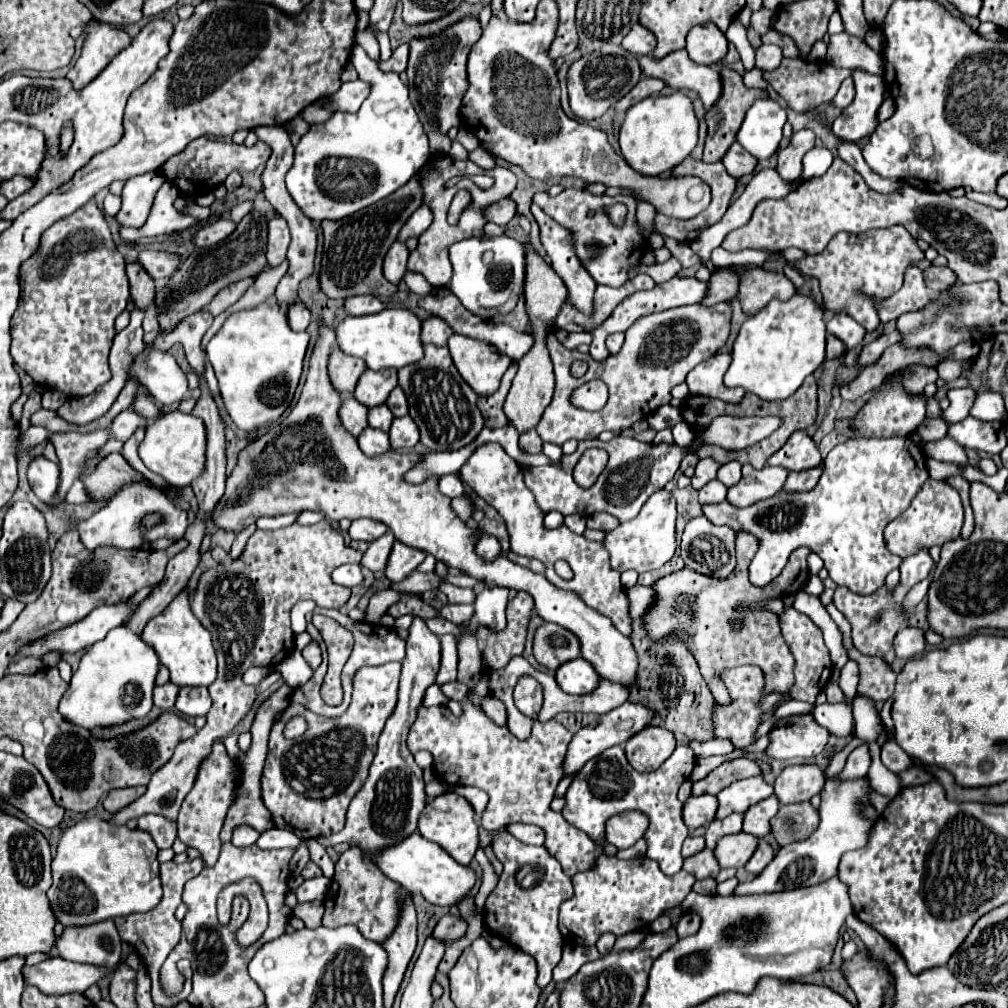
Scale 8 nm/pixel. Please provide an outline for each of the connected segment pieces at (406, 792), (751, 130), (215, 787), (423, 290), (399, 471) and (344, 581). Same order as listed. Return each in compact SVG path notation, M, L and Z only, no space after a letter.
M415 617L409 637L407 637L407 657L403 659L403 673L399 683L399 701L385 723L385 729L379 737L379 747L375 753L375 759L369 769L369 777L365 785L357 791L353 797L349 809L347 809L347 825L339 835L331 835L327 841L329 845L335 845L337 839L343 839L347 843L357 843L363 849L363 853L379 851L383 847L389 847L407 835L411 835L417 829L417 819L425 807L427 795L425 795L425 783L423 783L423 769L415 763L411 751L407 749L407 733L413 725L413 719L417 719L417 707L421 707L427 687L435 683L437 671L441 661L441 641L437 635L433 635L425 621Z
M771 97L757 99L745 115L737 141L759 161L769 159L781 141L781 129L787 121L785 109Z
M217 741L213 745L213 753L209 759L201 763L197 781L189 795L183 801L183 807L179 811L179 839L187 847L195 847L201 851L205 865L213 865L219 857L219 831L225 823L225 815L235 801L235 791L237 791L237 763L227 757L227 749L223 741Z
M407 273L405 275L405 283L407 287L413 291L413 293L419 293L419 295L429 295L431 291L435 291L437 287L431 287L423 275L417 275L417 273Z
M321 325L299 403L287 419L273 425L263 437L241 451L237 467L227 479L225 495L217 503L211 521L221 529L239 533L263 515L295 511L321 511L329 521L341 521L343 517L373 517L385 523L401 543L433 555L447 567L475 577L487 587L507 587L529 593L533 597L535 613L543 621L557 623L577 635L581 657L587 659L601 677L633 685L637 675L635 649L631 641L621 635L609 619L605 619L605 615L585 605L577 593L551 585L545 575L511 563L505 555L497 555L493 561L479 557L475 545L481 537L481 529L467 527L455 515L451 499L439 491L439 479L427 479L421 485L405 481L405 471L421 459L421 453L391 449L385 455L367 457L359 449L357 439L349 435L339 421L343 399L337 395L327 375L327 359L333 343L335 331Z
M341 565L333 571L333 581L339 585L347 585L347 587L355 587L363 581L361 575L361 565Z

